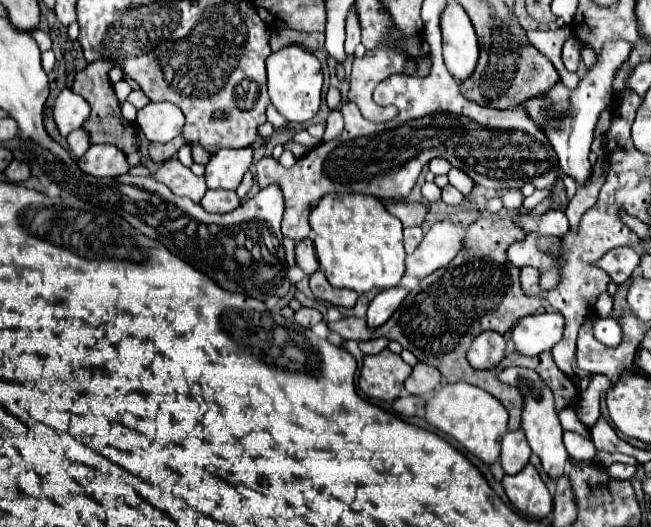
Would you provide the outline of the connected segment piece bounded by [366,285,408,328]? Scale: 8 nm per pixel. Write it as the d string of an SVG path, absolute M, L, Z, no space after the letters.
M400 285L378 293L367 310L366 321L368 326L377 328L384 321L388 321L388 317L392 317L392 313L402 305L402 301L404 301L406 295L408 295L408 289L404 289Z

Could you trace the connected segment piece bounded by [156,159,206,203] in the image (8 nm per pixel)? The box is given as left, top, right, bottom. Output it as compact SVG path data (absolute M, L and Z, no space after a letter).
M168 159L166 163L162 163L160 169L156 171L156 179L168 185L176 195L190 197L194 203L200 203L200 199L206 193L204 177L196 177L178 159Z

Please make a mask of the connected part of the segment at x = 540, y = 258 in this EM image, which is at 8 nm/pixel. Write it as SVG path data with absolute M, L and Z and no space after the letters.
M530 233L526 241L514 243L506 251L508 261L516 267L536 267L540 271L540 289L556 289L562 277L562 239L554 235Z

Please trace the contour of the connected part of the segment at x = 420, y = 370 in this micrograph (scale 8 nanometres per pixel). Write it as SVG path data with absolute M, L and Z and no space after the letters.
M416 363L410 377L406 379L404 387L406 387L406 393L410 395L428 395L432 393L442 381L442 375L436 367L428 367L424 363Z

